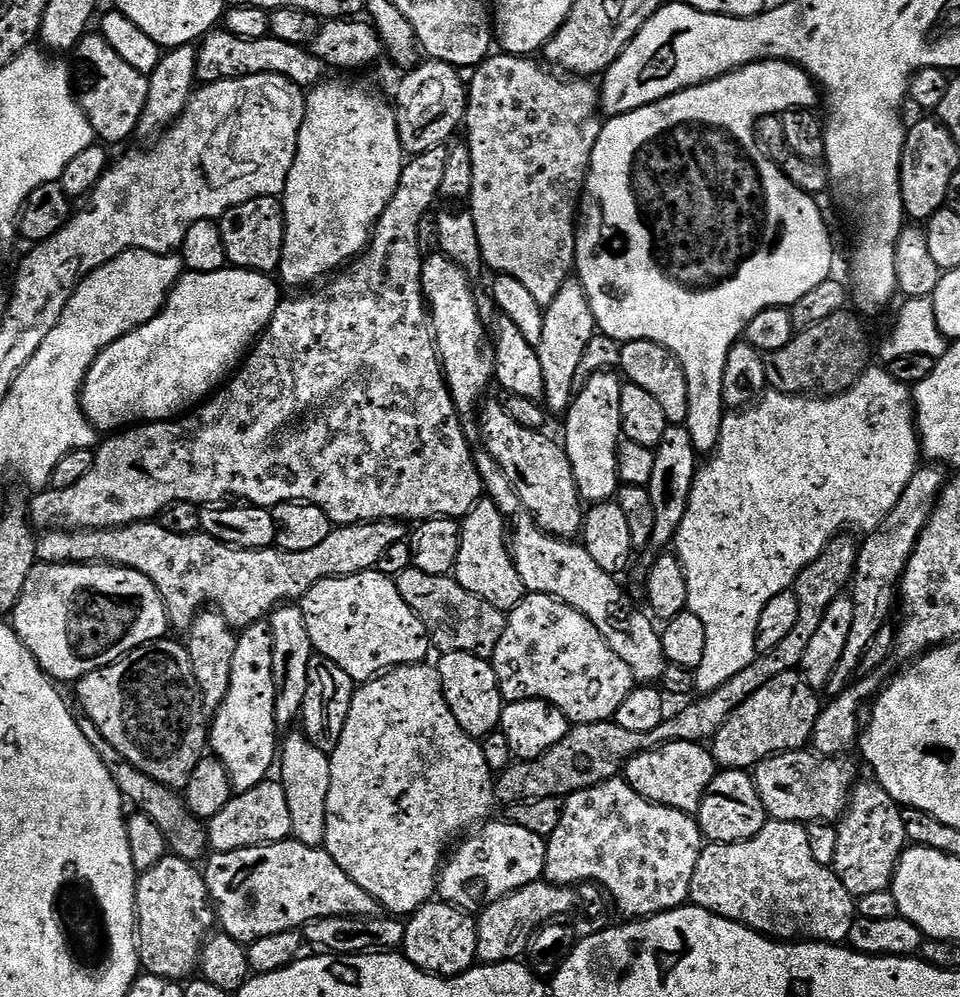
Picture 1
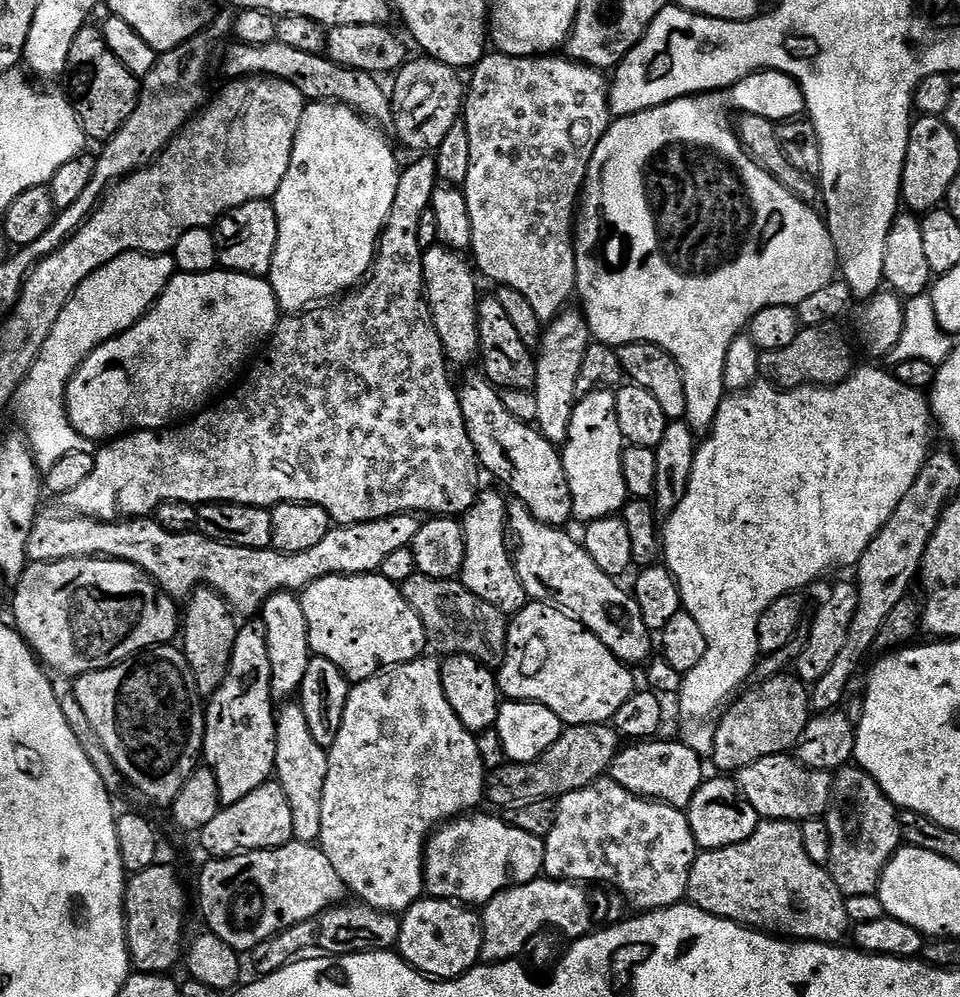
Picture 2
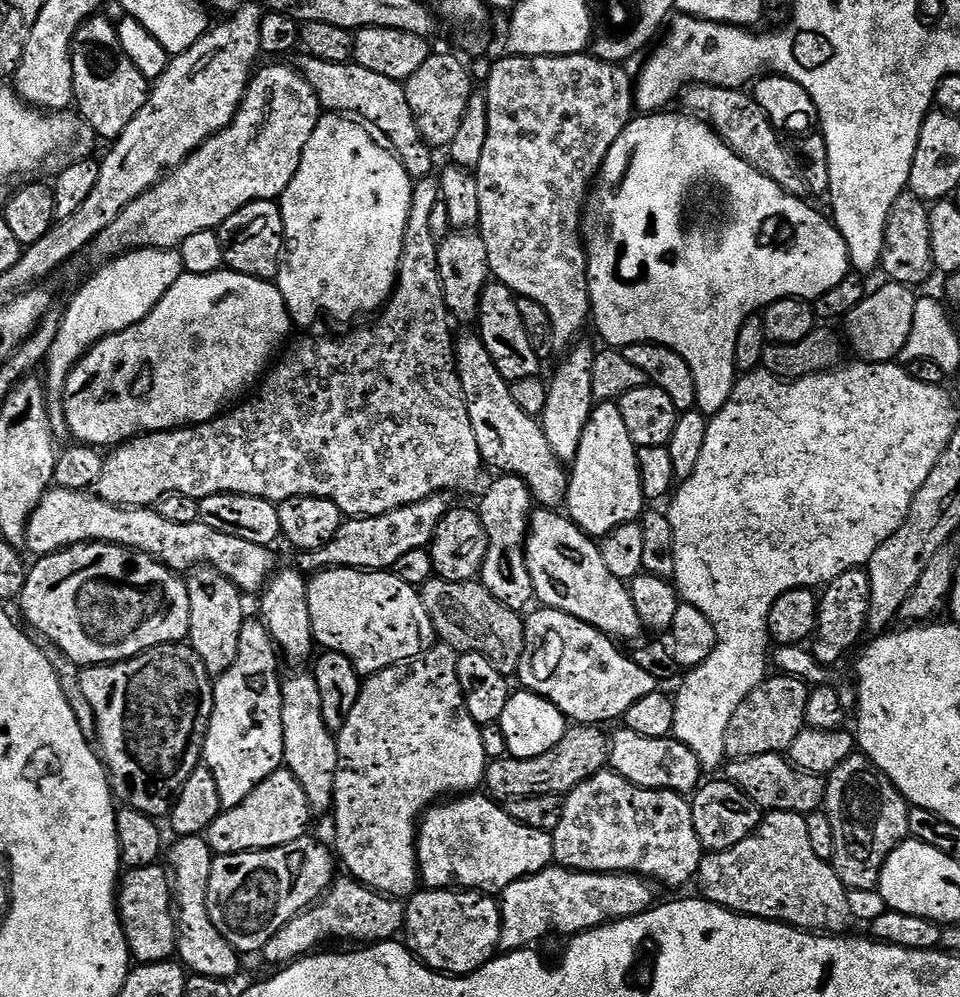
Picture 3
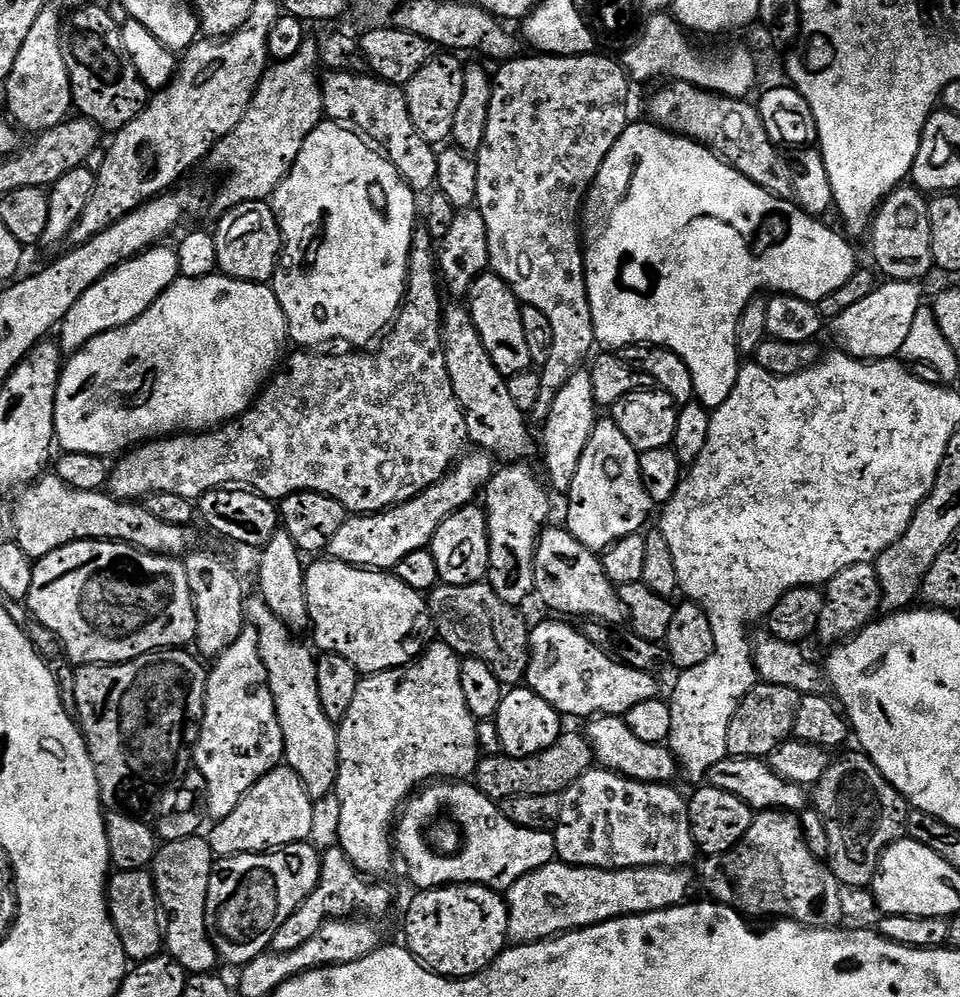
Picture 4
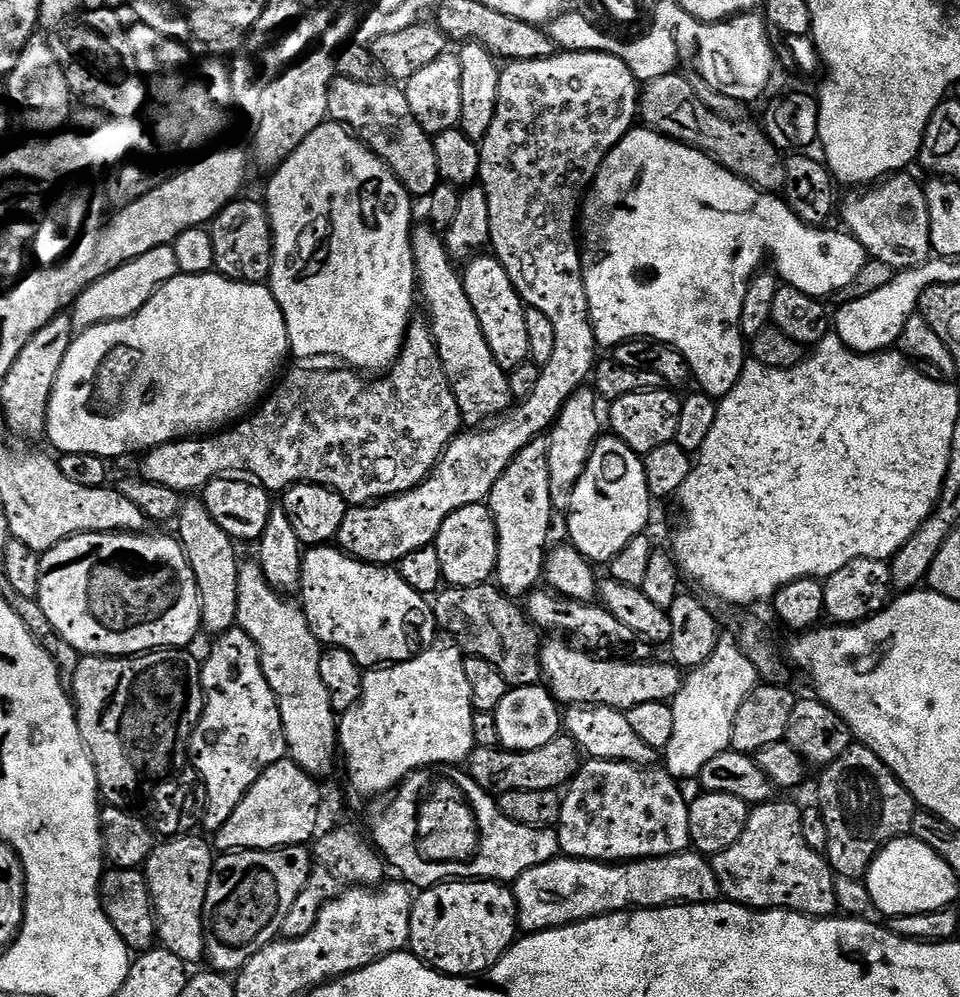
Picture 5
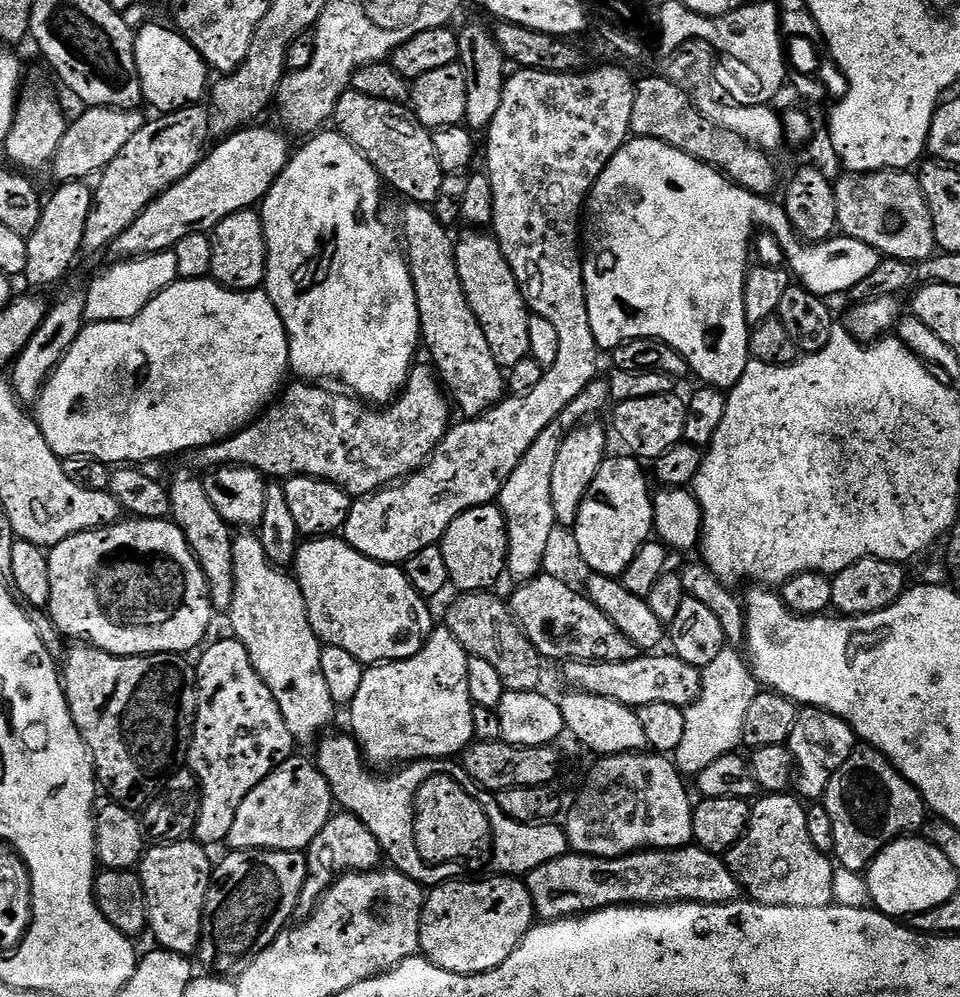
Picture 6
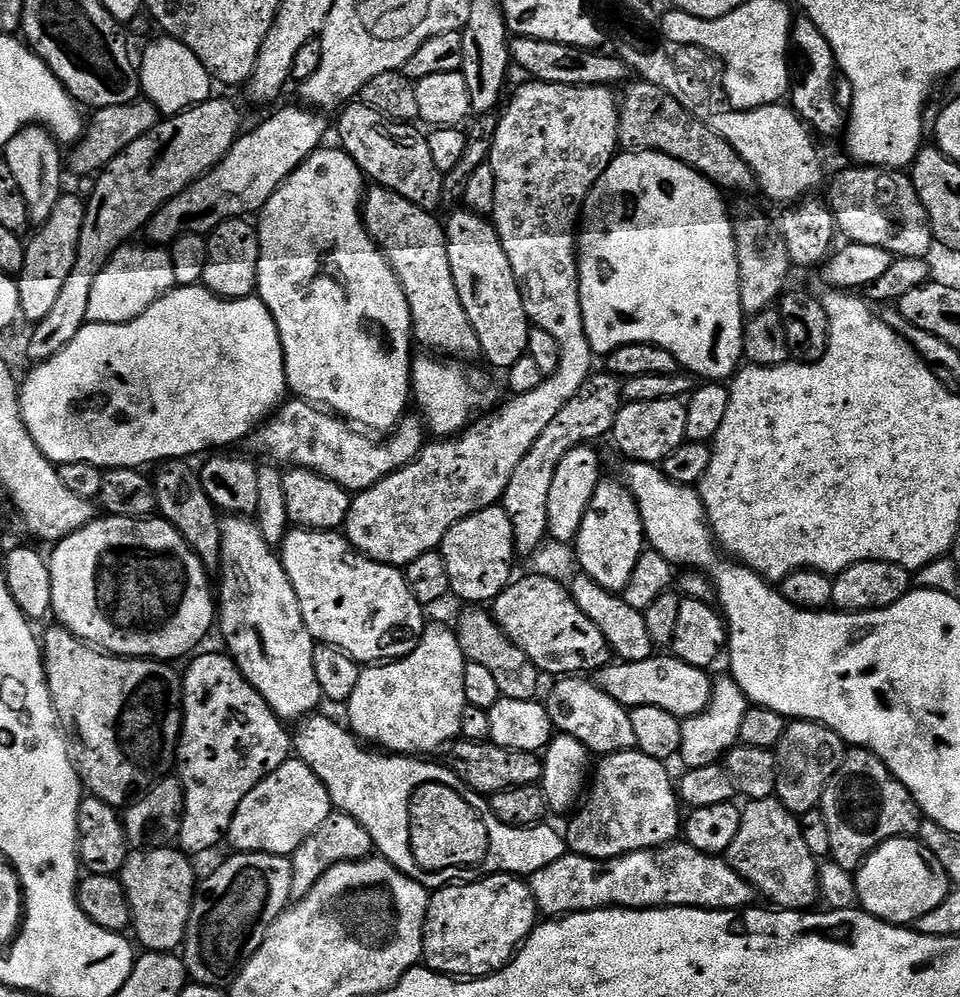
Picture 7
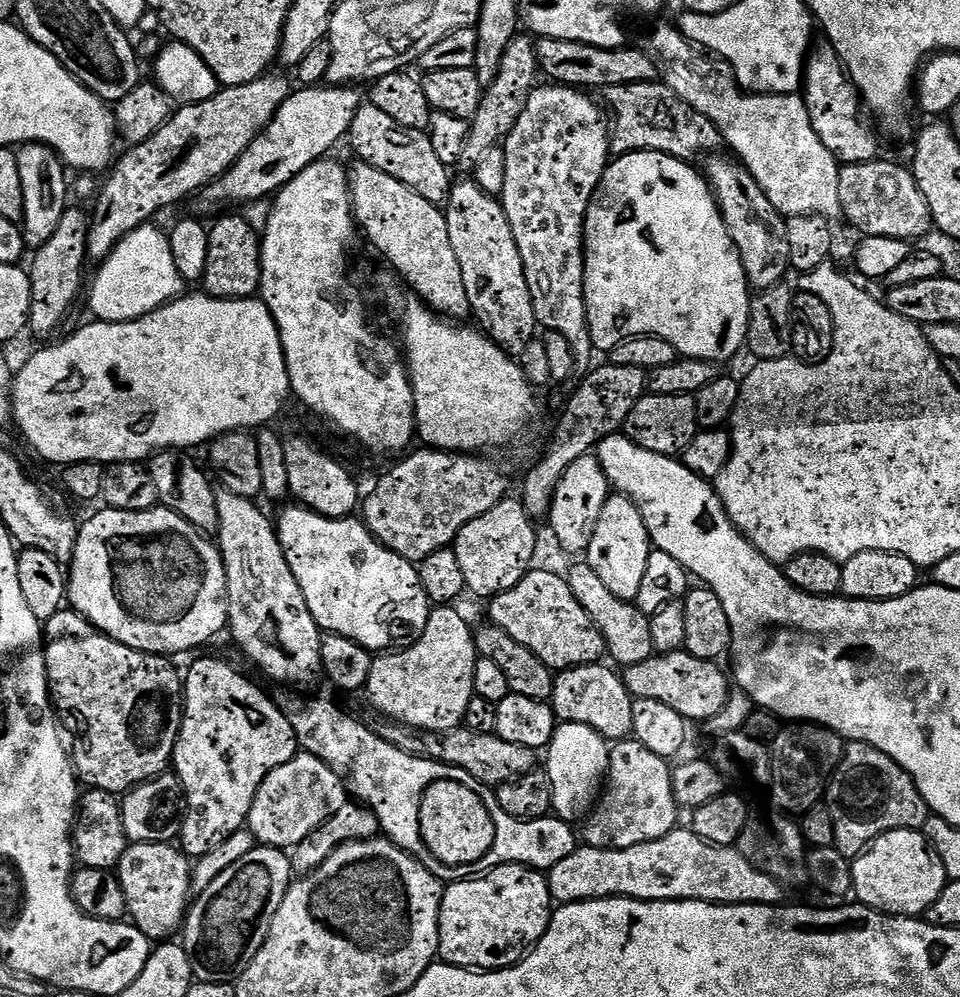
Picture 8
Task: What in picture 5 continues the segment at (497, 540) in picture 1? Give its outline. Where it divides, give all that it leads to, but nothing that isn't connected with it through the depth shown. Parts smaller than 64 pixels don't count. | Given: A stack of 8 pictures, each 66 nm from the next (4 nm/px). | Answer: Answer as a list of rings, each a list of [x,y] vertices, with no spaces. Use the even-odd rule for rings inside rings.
[[[547,439],[532,440],[513,458],[502,478],[494,482],[494,490],[486,503],[492,512],[498,534],[495,583],[509,598],[527,597],[539,585],[536,583],[541,583],[546,553],[550,548],[548,535],[552,532],[552,516],[554,517],[554,509],[550,502]]]

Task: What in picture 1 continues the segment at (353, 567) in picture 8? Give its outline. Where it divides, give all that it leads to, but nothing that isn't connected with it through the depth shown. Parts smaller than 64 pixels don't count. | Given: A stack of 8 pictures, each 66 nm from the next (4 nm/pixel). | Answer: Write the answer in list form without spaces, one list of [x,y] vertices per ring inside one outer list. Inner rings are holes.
[[[375,570],[359,572],[353,576],[339,576],[336,580],[318,582],[308,592],[308,595],[299,601],[298,607],[304,611],[306,630],[310,630],[310,642],[312,643],[315,655],[324,656],[330,662],[334,662],[334,666],[346,670],[346,674],[353,682],[367,682],[391,669],[403,668],[406,664],[422,664],[429,659],[427,656],[428,652],[430,653],[430,641],[426,626],[418,618],[418,614],[414,614],[414,610],[410,610],[410,606],[406,606],[406,602],[402,602],[402,594],[398,594],[395,579],[390,576],[384,576],[381,572]]]

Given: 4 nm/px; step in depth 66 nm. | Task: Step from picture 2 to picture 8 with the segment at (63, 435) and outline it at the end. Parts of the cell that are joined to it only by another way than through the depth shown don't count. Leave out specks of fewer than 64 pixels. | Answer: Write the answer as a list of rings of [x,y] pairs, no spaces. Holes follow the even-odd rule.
[[[145,226],[126,234],[126,238],[122,238],[116,249],[97,267],[100,269],[96,277],[93,280],[91,277],[86,300],[88,296],[88,304],[97,321],[125,324],[137,320],[168,304],[185,291],[186,281],[178,274],[178,266],[174,266],[174,254],[170,254],[167,235],[152,227]]]

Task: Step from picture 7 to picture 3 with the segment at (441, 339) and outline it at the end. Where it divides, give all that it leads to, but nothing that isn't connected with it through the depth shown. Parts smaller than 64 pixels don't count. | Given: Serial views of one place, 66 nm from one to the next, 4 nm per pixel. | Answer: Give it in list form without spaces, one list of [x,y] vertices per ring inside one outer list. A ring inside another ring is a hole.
[[[479,335],[464,336],[455,341],[456,373],[462,382],[462,394],[466,410],[470,414],[470,426],[474,426],[474,438],[478,438],[478,450],[485,465],[492,464],[500,474],[517,476],[526,482],[537,505],[559,509],[568,494],[569,473],[565,465],[550,450],[544,429],[537,417],[526,414],[516,405],[510,394],[511,383],[498,374],[490,350],[481,342]]]

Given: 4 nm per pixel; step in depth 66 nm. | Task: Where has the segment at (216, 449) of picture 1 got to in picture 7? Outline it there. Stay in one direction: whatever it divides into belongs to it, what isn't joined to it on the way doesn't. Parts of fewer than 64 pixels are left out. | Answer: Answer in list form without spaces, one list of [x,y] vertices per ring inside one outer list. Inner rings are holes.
[[[299,398],[289,399],[280,405],[278,411],[263,426],[256,429],[254,441],[260,452],[265,452],[280,466],[313,468],[323,476],[347,488],[349,493],[365,492],[391,472],[397,472],[411,464],[425,446],[425,425],[419,415],[405,415],[387,437],[385,444],[372,448],[372,444],[348,420],[321,410],[317,405]]]

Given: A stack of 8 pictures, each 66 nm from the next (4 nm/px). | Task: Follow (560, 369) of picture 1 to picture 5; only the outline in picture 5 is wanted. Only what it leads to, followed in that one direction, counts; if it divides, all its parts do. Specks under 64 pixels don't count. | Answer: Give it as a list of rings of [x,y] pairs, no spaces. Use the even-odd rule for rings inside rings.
[[[591,387],[579,388],[574,395],[562,406],[560,417],[550,429],[548,442],[548,461],[550,462],[550,502],[557,513],[567,513],[574,488],[582,478],[588,465],[596,441],[602,435],[602,412],[596,409],[598,396]]]

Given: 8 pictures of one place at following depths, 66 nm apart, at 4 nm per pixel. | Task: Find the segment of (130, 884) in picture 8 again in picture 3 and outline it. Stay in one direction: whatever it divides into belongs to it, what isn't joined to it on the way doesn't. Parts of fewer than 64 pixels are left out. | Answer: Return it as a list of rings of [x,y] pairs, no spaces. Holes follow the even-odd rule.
[[[203,835],[182,836],[173,841],[166,852],[166,860],[168,856],[166,868],[170,873],[176,917],[176,956],[189,973],[215,980],[231,981],[232,976],[240,972],[242,956],[234,946],[230,946],[230,942],[226,942],[226,938],[222,938],[222,934],[218,934],[218,926],[210,922],[208,887],[214,859],[212,847],[208,845]]]

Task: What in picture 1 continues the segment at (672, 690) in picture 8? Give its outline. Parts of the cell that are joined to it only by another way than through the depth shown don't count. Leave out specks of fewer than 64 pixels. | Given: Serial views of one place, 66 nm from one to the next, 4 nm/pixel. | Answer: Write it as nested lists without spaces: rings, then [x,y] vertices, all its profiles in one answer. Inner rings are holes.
[[[528,592],[518,602],[518,606],[507,613],[504,629],[492,651],[490,663],[505,701],[545,700],[547,704],[562,710],[564,717],[573,725],[611,721],[618,706],[622,706],[634,687],[630,666],[626,666],[626,662],[622,662],[622,658],[610,650],[602,634],[598,634],[596,627],[585,616],[553,596],[537,592]]]

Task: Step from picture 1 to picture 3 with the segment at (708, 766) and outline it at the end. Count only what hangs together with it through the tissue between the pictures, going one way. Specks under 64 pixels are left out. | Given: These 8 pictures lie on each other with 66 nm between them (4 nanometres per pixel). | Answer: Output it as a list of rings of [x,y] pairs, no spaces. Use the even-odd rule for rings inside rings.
[[[623,726],[611,733],[608,750],[608,764],[611,771],[617,772],[626,782],[639,788],[650,790],[666,790],[681,794],[695,793],[701,787],[702,769],[698,758],[681,740],[663,736],[662,738],[642,738],[642,734],[634,734],[634,730]]]

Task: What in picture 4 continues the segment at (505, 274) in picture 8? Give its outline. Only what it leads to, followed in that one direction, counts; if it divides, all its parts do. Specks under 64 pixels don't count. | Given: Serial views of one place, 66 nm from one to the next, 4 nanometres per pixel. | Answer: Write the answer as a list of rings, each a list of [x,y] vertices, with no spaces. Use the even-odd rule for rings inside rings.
[[[491,270],[479,276],[468,291],[466,307],[478,330],[478,338],[482,338],[482,346],[486,346],[486,354],[490,354],[490,362],[498,366],[505,378],[522,374],[533,367],[530,346],[526,343],[526,330],[522,326],[520,299],[512,293],[512,288],[503,278]]]

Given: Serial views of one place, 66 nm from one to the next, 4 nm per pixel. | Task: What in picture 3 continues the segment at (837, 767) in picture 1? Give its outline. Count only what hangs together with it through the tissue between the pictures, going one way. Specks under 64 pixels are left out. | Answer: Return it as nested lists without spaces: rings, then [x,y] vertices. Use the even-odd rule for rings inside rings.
[[[778,752],[725,763],[722,776],[728,783],[737,784],[759,808],[768,812],[807,814],[817,811],[824,802],[825,777],[801,772],[791,760]]]

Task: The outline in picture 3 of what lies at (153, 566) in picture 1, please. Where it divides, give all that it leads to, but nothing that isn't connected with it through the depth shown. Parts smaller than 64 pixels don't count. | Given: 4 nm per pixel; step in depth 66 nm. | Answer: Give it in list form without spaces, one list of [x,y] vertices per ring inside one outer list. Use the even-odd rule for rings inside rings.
[[[57,487],[49,490],[42,502],[38,502],[28,523],[27,551],[32,551],[33,557],[39,558],[61,552],[64,548],[73,548],[75,544],[93,542],[120,544],[135,552],[145,552],[177,574],[187,574],[191,568],[209,564],[214,570],[226,574],[226,578],[233,580],[244,594],[259,593],[278,568],[271,547],[263,548],[254,542],[245,542],[243,538],[221,534],[199,520],[181,526],[179,522],[166,522],[155,507],[119,508],[116,504],[101,500],[91,491],[75,492]],[[431,496],[408,508],[399,508],[381,516],[361,516],[345,519],[338,534],[326,546],[313,552],[305,552],[299,558],[299,567],[305,573],[315,574],[329,568],[358,568],[361,570],[390,570],[398,558],[410,550],[428,548],[432,536],[438,530],[438,522],[450,511],[449,497]]]

